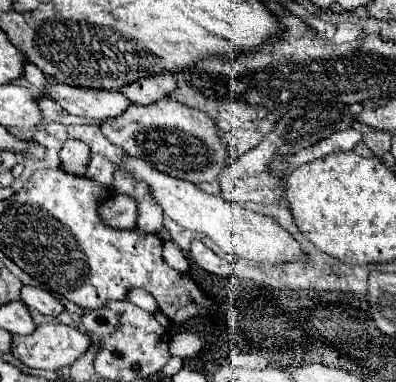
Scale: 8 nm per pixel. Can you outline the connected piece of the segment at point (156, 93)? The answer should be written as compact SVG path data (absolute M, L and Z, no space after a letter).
M160 74L156 78L150 76L146 80L122 88L122 94L130 98L130 102L134 104L152 104L170 96L174 90L176 90L174 78L170 78L170 74Z

